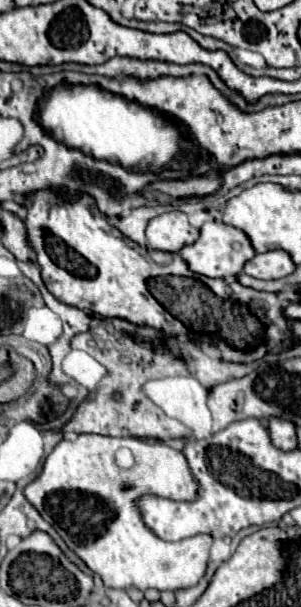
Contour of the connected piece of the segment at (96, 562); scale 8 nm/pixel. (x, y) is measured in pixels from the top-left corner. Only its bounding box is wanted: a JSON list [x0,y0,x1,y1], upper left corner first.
[25,434,211,590]

